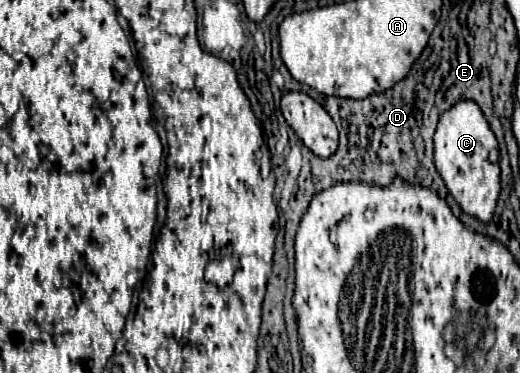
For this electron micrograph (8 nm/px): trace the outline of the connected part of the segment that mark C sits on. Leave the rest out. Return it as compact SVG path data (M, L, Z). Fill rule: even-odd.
M461 101L445 111L435 131L435 167L445 181L447 191L463 209L463 213L489 223L499 197L499 165L487 161L489 151L497 147L495 135L491 133L481 109L473 101Z

